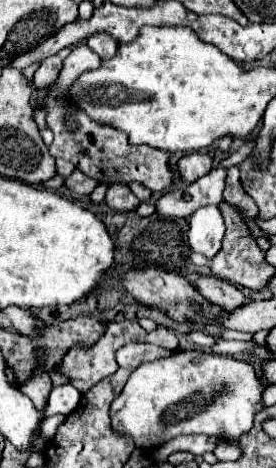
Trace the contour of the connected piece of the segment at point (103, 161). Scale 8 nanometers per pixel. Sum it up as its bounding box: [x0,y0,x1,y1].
[47,44,173,192]

